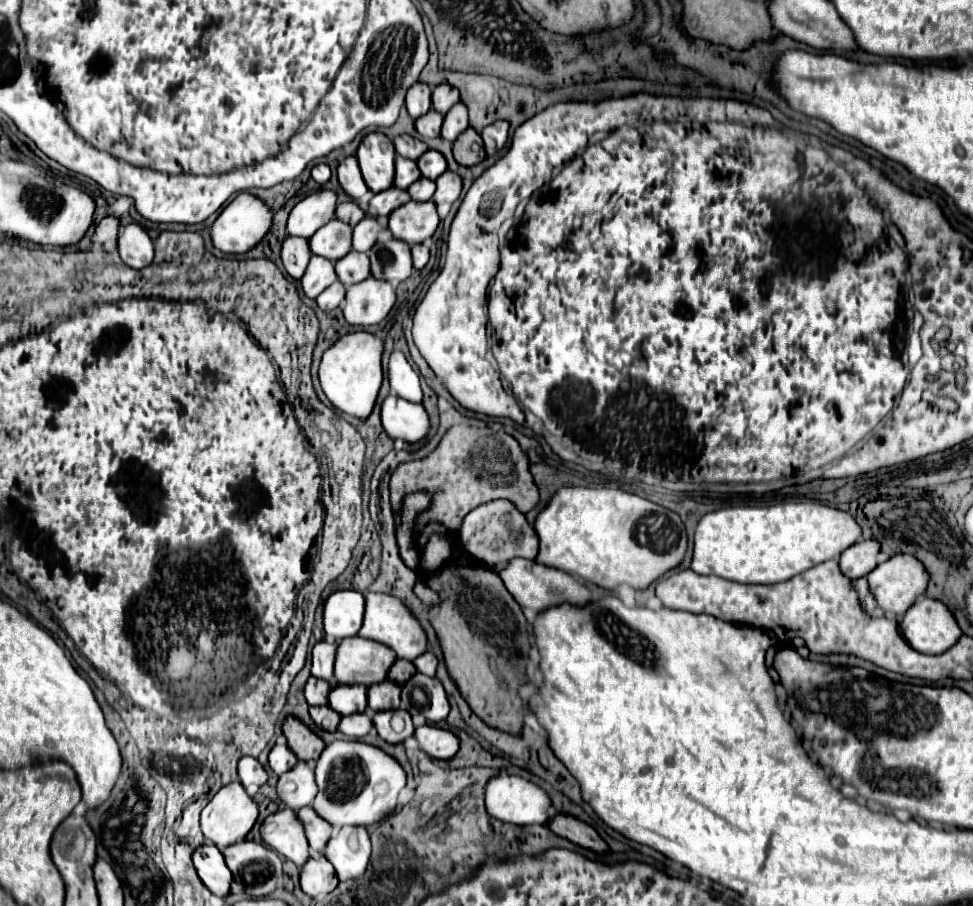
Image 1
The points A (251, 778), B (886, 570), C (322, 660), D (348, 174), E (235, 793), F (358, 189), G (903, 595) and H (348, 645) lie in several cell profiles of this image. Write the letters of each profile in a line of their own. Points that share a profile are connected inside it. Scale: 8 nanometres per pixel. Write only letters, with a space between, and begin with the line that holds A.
A
B G
C
D F
E
H

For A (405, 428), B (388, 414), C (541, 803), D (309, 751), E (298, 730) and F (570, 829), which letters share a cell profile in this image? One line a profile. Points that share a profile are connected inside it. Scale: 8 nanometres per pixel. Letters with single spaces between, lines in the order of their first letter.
A B
C
D E
F

